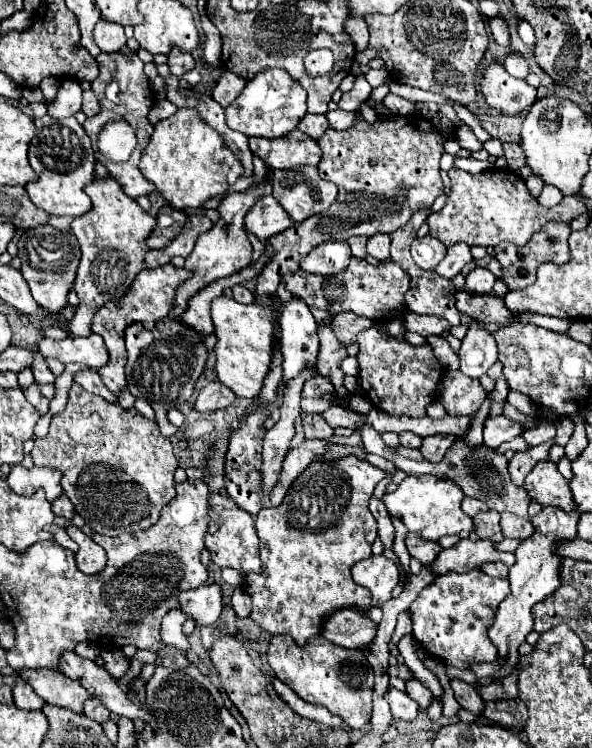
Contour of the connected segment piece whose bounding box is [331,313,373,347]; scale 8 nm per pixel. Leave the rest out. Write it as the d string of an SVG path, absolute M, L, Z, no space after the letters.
M341 313L341 315L335 315L333 321L331 321L331 329L335 333L335 337L347 347L351 343L355 343L355 337L359 331L371 327L373 321L371 319L365 319L365 317L357 317L357 315L347 315L347 313Z

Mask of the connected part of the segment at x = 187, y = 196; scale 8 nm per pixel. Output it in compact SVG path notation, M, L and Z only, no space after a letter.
M179 109L169 119L155 125L139 169L147 181L155 185L155 193L173 209L199 209L205 201L225 195L229 187L243 175L243 165L227 149L223 139L193 109Z

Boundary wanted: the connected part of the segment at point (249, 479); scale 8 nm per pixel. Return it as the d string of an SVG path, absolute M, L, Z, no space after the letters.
M255 411L251 417L247 417L247 421L241 425L241 429L237 433L231 435L227 453L225 453L225 489L229 493L229 497L247 513L251 513L253 517L261 511L261 479L259 479L259 463L261 463L261 439L265 435L263 429L263 421L267 419L267 413Z

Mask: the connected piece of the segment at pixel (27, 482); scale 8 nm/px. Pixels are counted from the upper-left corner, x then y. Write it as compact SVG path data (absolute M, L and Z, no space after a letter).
M15 465L7 477L7 483L19 495L31 495L43 489L49 503L53 503L63 495L61 473L57 469L47 469L47 467L25 469L21 465Z

